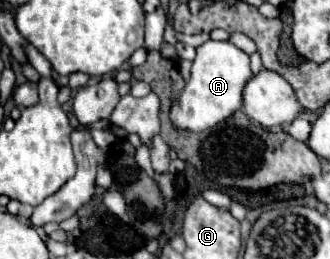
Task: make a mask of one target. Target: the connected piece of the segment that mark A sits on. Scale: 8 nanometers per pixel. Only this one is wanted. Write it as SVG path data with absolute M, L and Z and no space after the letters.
M209 40L197 48L197 58L193 60L191 78L187 80L183 92L171 104L171 124L177 130L205 132L215 124L227 120L243 104L243 88L251 80L249 56L233 46L231 42Z

